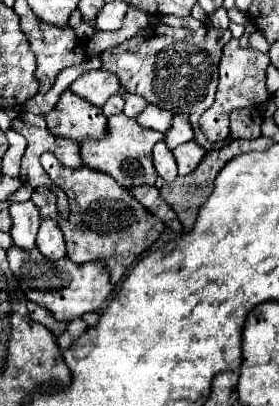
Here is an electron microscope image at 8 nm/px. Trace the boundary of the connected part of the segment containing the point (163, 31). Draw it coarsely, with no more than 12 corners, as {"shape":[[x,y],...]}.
{"shape":[[156,25],[102,51],[126,91],[198,119],[232,33]]}

